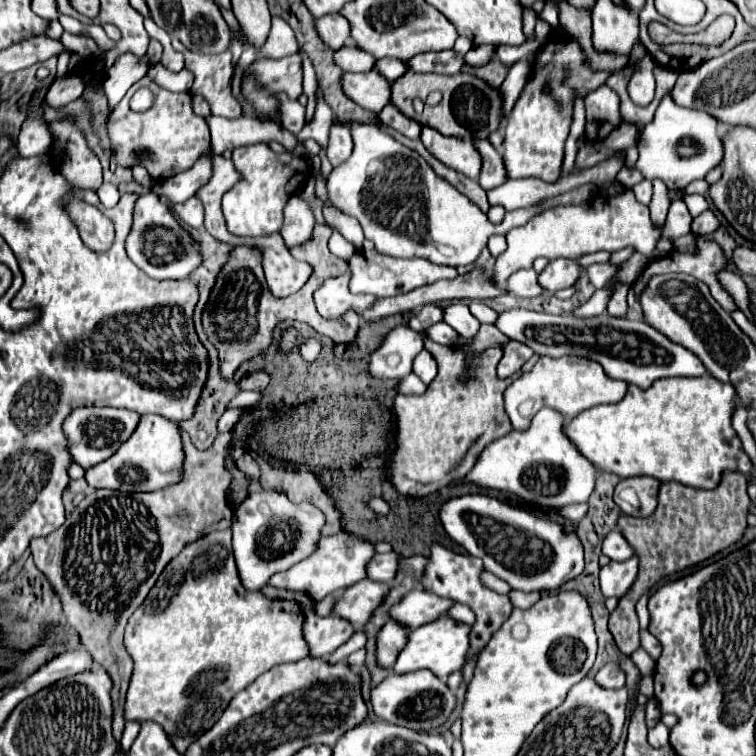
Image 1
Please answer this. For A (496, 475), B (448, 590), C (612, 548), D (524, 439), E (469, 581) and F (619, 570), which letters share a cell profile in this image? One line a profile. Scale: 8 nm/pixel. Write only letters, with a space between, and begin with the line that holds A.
A D
B E
C
F

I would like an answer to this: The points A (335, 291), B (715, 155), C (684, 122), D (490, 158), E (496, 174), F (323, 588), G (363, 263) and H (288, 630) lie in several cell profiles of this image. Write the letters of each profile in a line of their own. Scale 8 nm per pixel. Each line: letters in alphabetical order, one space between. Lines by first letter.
A
B C
D E
F
G
H

